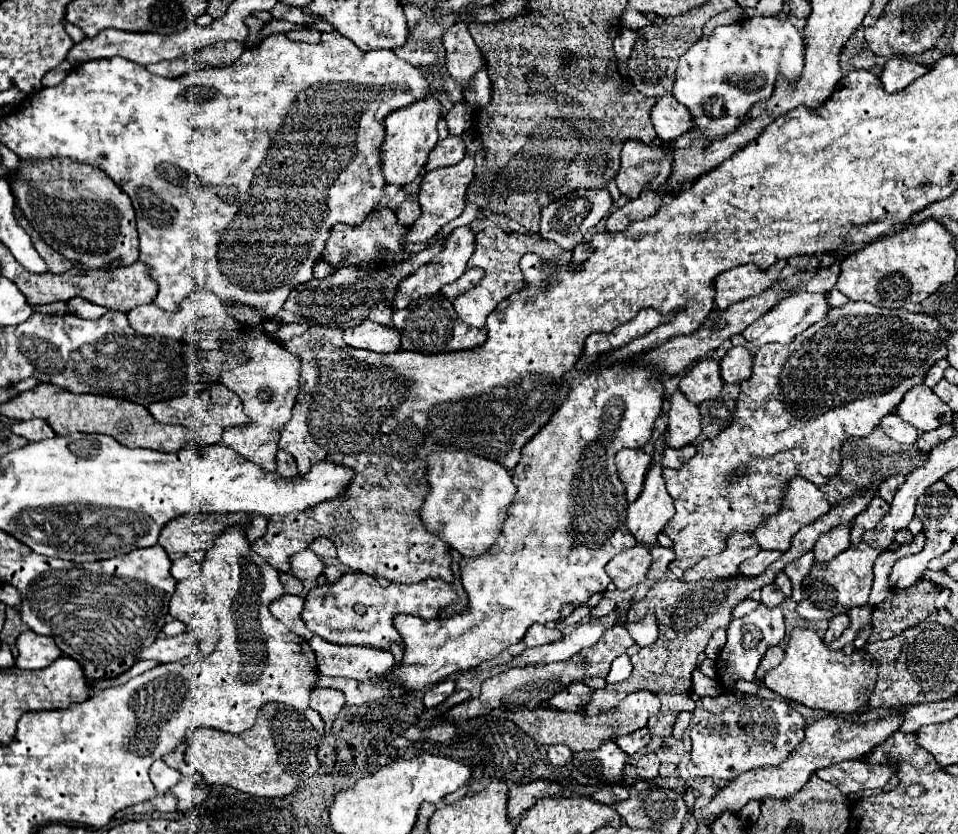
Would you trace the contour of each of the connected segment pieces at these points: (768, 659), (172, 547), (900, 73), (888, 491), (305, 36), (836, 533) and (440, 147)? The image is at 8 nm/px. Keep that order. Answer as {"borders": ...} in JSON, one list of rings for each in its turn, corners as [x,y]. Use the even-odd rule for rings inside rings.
{"borders":[[[[777,645],[777,647],[771,647],[767,653],[765,653],[765,659],[761,659],[759,667],[757,667],[757,679],[763,679],[763,675],[767,673],[767,669],[779,665],[783,661],[783,649]]],[[[187,515],[175,519],[165,527],[159,535],[159,545],[171,555],[185,555],[187,553]]],[[[891,57],[881,71],[881,83],[885,87],[887,93],[897,93],[901,89],[905,89],[907,85],[911,85],[917,77],[925,75],[929,69],[915,63],[915,61],[907,61],[907,59],[899,59],[899,57]]],[[[893,475],[893,477],[885,479],[885,481],[881,483],[881,487],[879,487],[879,497],[885,499],[887,503],[891,503],[891,501],[893,501],[893,495],[895,495],[895,491],[899,489],[901,483],[905,483],[905,475]]],[[[309,27],[295,29],[295,31],[287,31],[285,35],[291,41],[305,41],[305,43],[319,43],[321,41],[321,33],[317,29],[309,29]]],[[[839,525],[839,527],[833,527],[831,531],[823,533],[813,547],[815,561],[831,561],[835,555],[845,551],[851,545],[849,529],[851,529],[849,525]]],[[[449,135],[447,139],[439,141],[437,147],[429,153],[425,171],[433,171],[433,169],[439,169],[439,167],[455,165],[455,163],[459,163],[463,159],[463,155],[465,155],[463,139],[455,137],[455,135]]]]}

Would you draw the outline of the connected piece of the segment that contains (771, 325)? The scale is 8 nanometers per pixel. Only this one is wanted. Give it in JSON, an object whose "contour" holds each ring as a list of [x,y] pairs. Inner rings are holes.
{"contour":[[[800,291],[793,296],[783,299],[777,307],[773,307],[773,311],[767,311],[761,319],[753,321],[745,329],[743,337],[749,341],[749,347],[753,351],[763,347],[765,343],[789,343],[795,335],[805,331],[805,327],[809,327],[809,323],[817,323],[819,319],[823,319],[827,315],[827,311],[829,311],[827,295]]]}

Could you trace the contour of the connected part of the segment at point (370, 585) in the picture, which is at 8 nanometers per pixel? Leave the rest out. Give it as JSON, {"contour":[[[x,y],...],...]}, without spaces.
{"contour":[[[347,573],[343,575],[337,583],[327,583],[317,589],[313,589],[305,597],[305,607],[301,611],[301,619],[311,629],[315,635],[327,639],[329,643],[339,643],[339,645],[373,645],[379,649],[389,649],[389,643],[401,643],[399,633],[393,627],[393,615],[397,613],[411,613],[423,619],[435,619],[439,615],[441,607],[447,607],[455,601],[455,593],[449,587],[449,583],[441,579],[425,579],[417,585],[401,585],[401,583],[391,583],[389,587],[381,587],[375,577],[361,575],[361,573]]]}

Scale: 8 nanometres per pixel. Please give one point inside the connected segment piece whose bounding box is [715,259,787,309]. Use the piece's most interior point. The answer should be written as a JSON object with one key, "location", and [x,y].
{"location":[739,283]}

